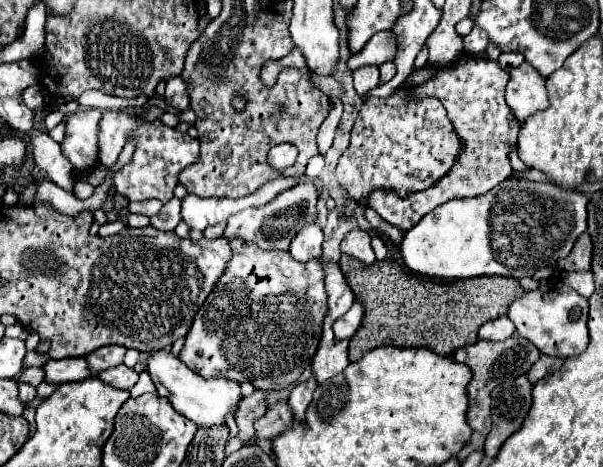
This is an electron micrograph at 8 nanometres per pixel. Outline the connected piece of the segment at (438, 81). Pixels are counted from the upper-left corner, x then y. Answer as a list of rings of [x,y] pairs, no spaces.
[[[463,53],[451,65],[437,67],[427,63],[425,67],[433,71],[433,79],[411,87],[407,99],[413,101],[437,97],[443,103],[463,149],[457,153],[457,161],[453,163],[453,169],[449,169],[449,175],[441,177],[433,187],[409,195],[405,199],[385,189],[375,189],[367,197],[367,205],[387,223],[399,227],[401,231],[407,231],[409,227],[417,225],[417,219],[421,219],[425,213],[445,201],[477,197],[493,189],[497,183],[505,181],[513,171],[509,163],[509,149],[517,145],[517,133],[521,129],[521,123],[517,121],[517,117],[513,117],[513,111],[505,103],[505,85],[509,81],[509,73],[499,65],[499,61],[487,57],[471,57]]]

